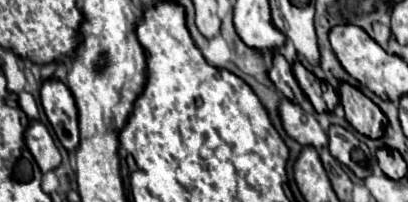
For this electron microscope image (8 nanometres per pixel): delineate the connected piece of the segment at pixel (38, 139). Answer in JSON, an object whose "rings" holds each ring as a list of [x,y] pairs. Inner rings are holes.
{"rings":[[[31,122],[31,126],[25,132],[27,148],[31,150],[35,162],[39,164],[41,172],[51,172],[61,164],[61,154],[49,134],[49,130],[41,122]]]}

